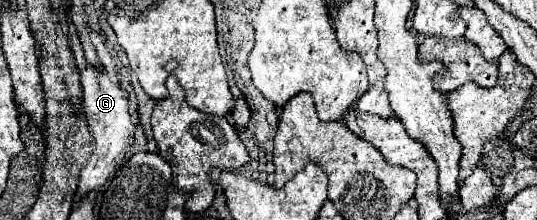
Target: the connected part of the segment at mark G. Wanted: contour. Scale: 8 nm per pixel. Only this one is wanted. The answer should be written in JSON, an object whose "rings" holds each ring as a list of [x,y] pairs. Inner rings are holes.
{"rings":[[[81,43],[71,45],[73,55],[77,59],[77,67],[81,73],[81,89],[83,89],[83,111],[89,117],[89,125],[91,125],[91,133],[95,139],[95,149],[87,161],[87,165],[81,169],[81,177],[79,177],[79,189],[77,195],[85,197],[93,191],[99,191],[101,185],[105,185],[105,181],[115,173],[117,165],[127,157],[129,147],[133,143],[133,123],[129,119],[129,107],[127,107],[127,91],[123,89],[121,83],[113,83],[107,75],[107,71],[101,67],[91,65],[81,49]]]}

